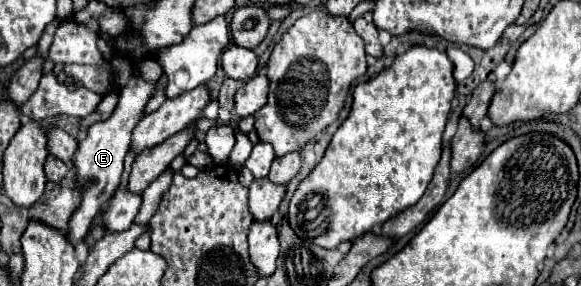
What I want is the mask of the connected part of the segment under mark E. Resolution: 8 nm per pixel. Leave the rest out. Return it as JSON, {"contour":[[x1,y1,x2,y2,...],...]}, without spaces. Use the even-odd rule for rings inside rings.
{"contour":[[132,78,126,84,126,88,122,88,118,106,114,108,112,116,104,122,96,122,94,126,90,126,88,136,80,142,78,152,74,154,74,166,76,166,78,182,84,184,90,178,92,186,88,186,84,190,84,200,80,204,80,208,74,212,74,216,70,218,70,228,68,228,66,236,70,236,72,244,78,244,86,238,94,218,98,216,98,212,102,208,108,206,108,200,118,190,120,176,122,176,122,170,124,170,124,156,130,150,130,142,132,142,132,130,144,118,144,106,156,94,156,88,158,88,158,82,146,82,142,78]]}

